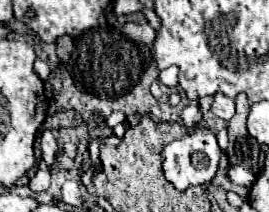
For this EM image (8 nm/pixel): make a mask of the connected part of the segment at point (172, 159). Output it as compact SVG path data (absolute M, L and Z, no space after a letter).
M195 128L191 134L185 134L179 140L169 142L163 148L163 172L165 178L177 188L177 190L187 190L189 186L203 186L209 184L217 172L219 158L221 158L221 148L217 144L217 138L211 130L207 128Z

